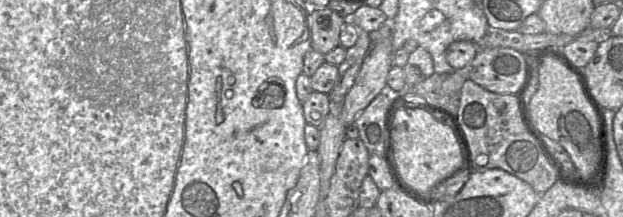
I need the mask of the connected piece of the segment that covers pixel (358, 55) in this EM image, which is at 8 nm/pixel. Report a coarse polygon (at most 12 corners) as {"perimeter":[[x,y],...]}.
{"perimeter":[[359,30],[346,50],[337,81],[327,94],[343,104],[370,49],[370,34]]}

